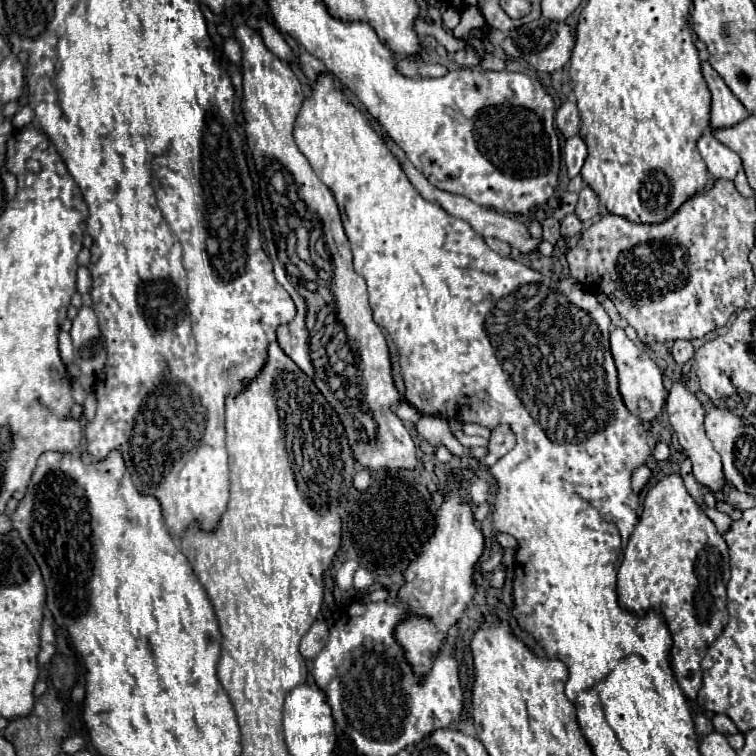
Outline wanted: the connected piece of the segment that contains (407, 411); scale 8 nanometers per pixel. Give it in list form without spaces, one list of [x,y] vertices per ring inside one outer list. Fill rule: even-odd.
[[[403,403],[403,405],[399,405],[399,407],[393,407],[393,411],[395,411],[403,421],[417,423],[417,421],[421,419],[421,413],[419,413],[419,411],[415,411],[409,403]],[[417,415],[419,415],[419,419],[417,419]]]

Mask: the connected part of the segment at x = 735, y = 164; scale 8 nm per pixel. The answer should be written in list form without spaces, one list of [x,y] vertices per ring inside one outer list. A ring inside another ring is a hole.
[[[711,131],[703,133],[697,147],[711,175],[715,175],[717,179],[735,179],[737,171],[741,169],[739,155],[733,153],[723,143],[719,143]]]

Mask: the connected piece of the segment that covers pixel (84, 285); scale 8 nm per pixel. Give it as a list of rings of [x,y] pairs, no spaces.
[[[79,267],[77,271],[77,291],[79,293],[87,293],[91,289],[91,275],[87,267]]]

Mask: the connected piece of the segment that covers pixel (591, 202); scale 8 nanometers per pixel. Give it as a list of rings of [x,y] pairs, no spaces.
[[[583,185],[583,189],[579,191],[579,201],[577,201],[575,215],[581,221],[587,221],[587,219],[595,217],[597,213],[599,213],[599,199],[597,199],[595,191],[589,185]]]

